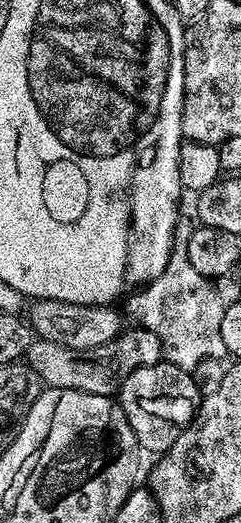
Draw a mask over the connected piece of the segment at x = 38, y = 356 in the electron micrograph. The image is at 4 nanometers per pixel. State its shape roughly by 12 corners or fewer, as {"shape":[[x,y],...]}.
{"shape":[[127,327],[73,351],[32,340],[30,372],[48,389],[114,398],[135,369],[164,360],[161,339]]}

